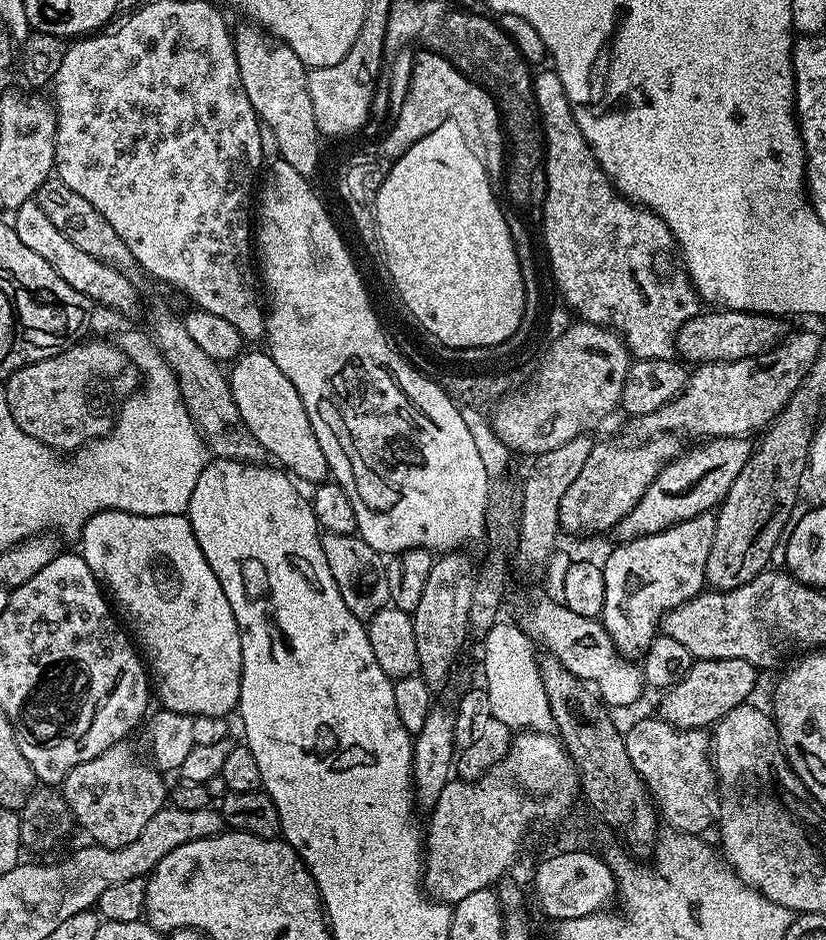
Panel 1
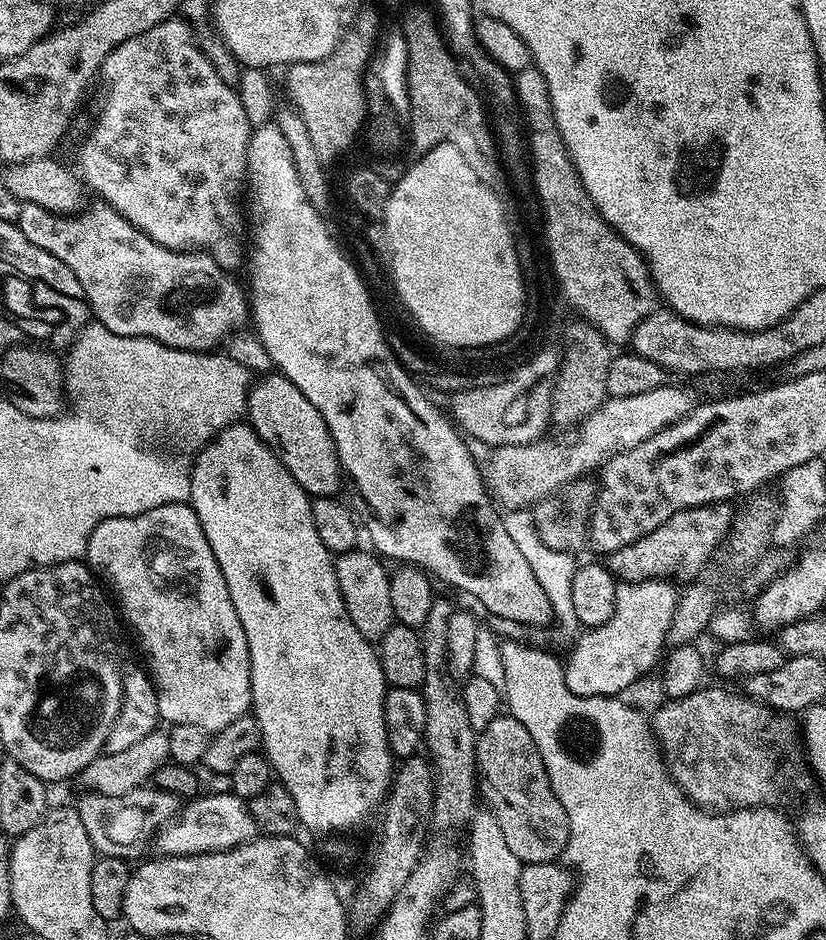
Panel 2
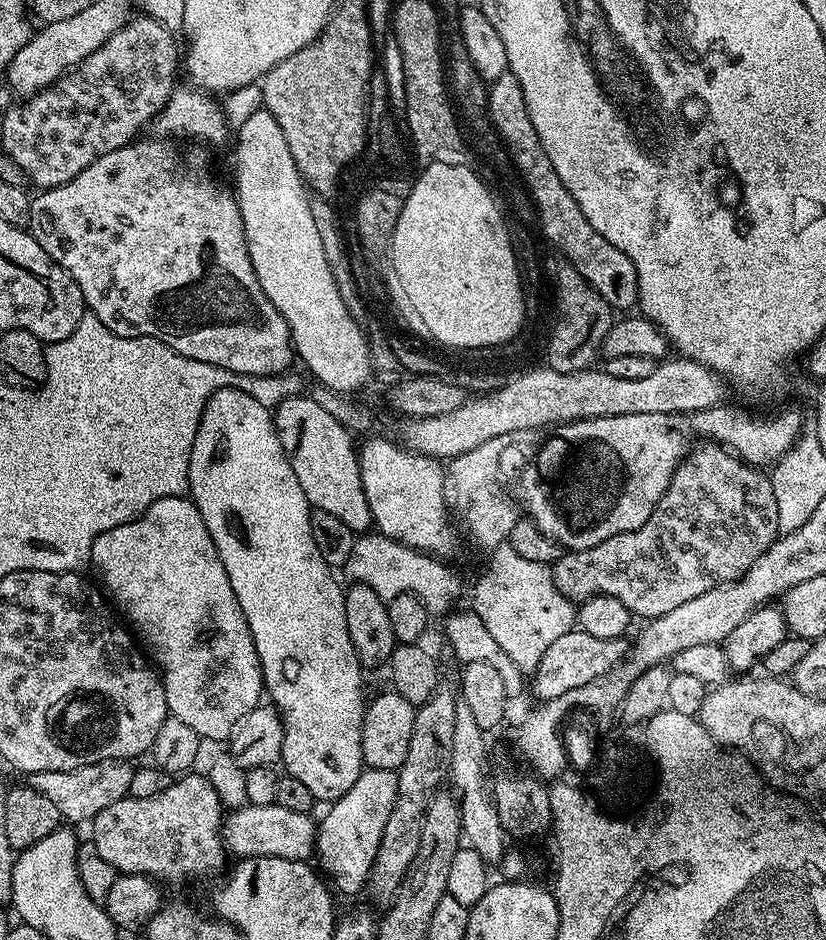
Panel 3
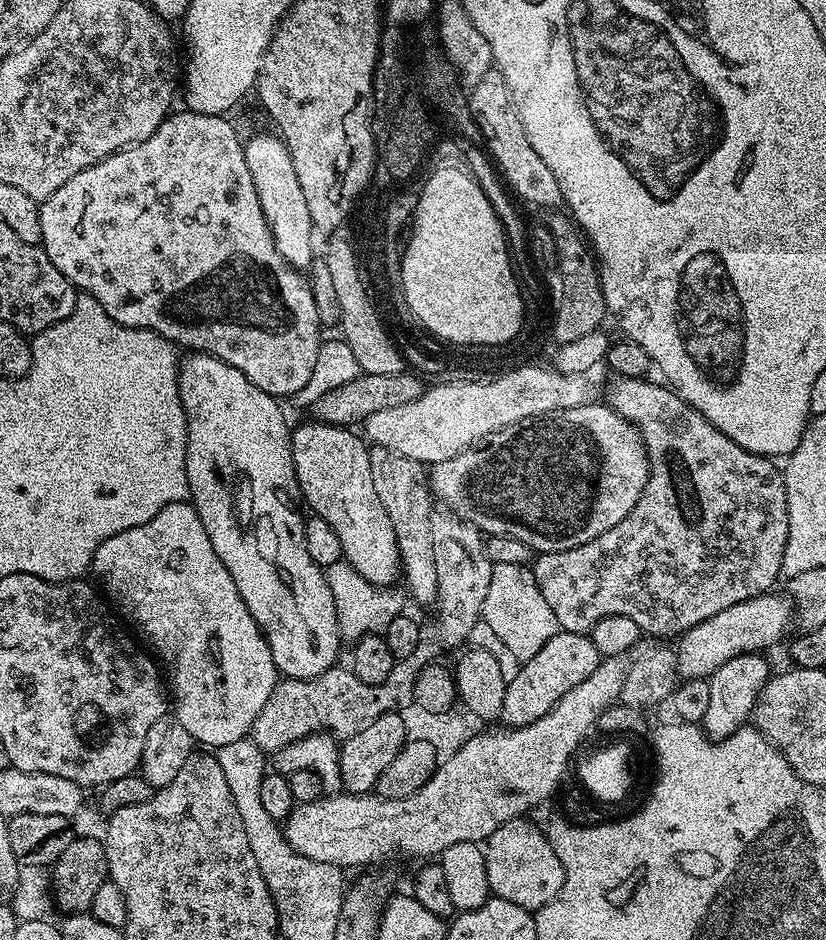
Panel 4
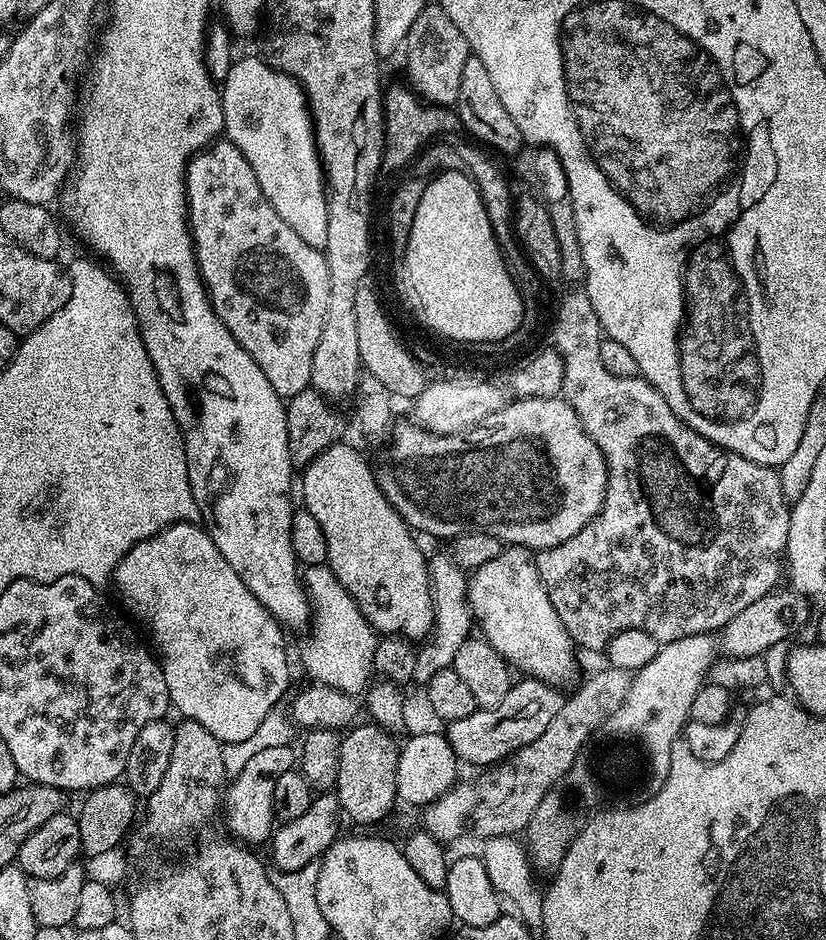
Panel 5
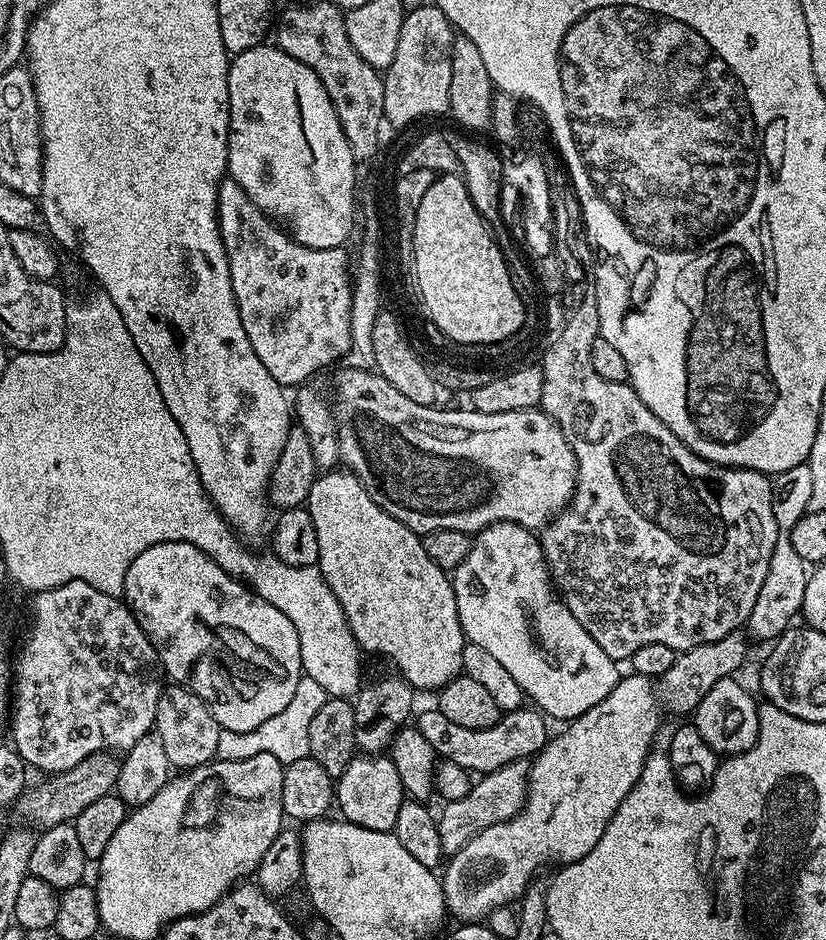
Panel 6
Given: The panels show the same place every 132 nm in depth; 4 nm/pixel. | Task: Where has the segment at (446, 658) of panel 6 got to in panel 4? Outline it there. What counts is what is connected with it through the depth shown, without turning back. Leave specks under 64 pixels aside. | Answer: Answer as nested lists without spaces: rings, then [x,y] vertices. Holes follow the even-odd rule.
[[[323,422],[311,423],[300,424],[297,428],[295,425],[291,429],[294,470],[303,503],[305,500],[312,507],[311,511],[315,515],[326,518],[326,522],[330,522],[334,534],[338,534],[342,542],[344,559],[350,566],[354,566],[354,570],[358,570],[358,574],[362,574],[368,582],[380,587],[393,585],[394,577],[397,579],[402,570],[400,551],[394,526],[390,526],[390,514],[382,510],[382,502],[378,502],[378,494],[374,494],[374,481],[370,478],[369,445],[359,435],[356,437],[351,427]]]

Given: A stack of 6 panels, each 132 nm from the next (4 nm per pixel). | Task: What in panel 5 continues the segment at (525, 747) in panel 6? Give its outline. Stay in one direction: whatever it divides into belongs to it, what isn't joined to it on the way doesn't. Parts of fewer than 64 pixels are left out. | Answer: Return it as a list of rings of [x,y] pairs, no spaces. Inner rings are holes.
[[[524,678],[513,683],[512,689],[502,698],[496,708],[477,708],[474,714],[466,718],[449,720],[446,735],[454,750],[457,761],[468,764],[496,764],[507,761],[514,753],[534,742],[550,721],[562,710],[566,696],[559,687],[544,684],[540,680]],[[500,760],[500,761],[499,761]]]

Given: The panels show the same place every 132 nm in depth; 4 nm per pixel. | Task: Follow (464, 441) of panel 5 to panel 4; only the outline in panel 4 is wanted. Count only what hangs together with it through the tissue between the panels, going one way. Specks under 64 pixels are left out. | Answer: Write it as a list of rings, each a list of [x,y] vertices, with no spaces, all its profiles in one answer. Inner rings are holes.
[[[589,402],[566,410],[554,410],[546,414],[531,416],[522,422],[506,426],[494,434],[486,434],[483,440],[473,444],[472,447],[466,450],[462,450],[454,458],[450,458],[441,464],[431,465],[430,468],[432,495],[439,503],[440,500],[444,503],[441,505],[447,511],[454,516],[460,517],[467,524],[474,525],[481,534],[518,538],[518,542],[526,542],[526,546],[530,546],[533,553],[536,554],[570,550],[574,546],[582,546],[586,542],[598,538],[598,534],[606,534],[606,530],[618,526],[618,522],[622,522],[622,518],[626,518],[626,514],[630,514],[630,510],[634,510],[634,506],[638,502],[647,481],[648,455],[644,449],[644,439],[640,437],[640,433],[636,431],[636,428],[629,420],[622,419],[613,408],[609,408],[607,403],[604,402],[600,402],[600,404]]]

